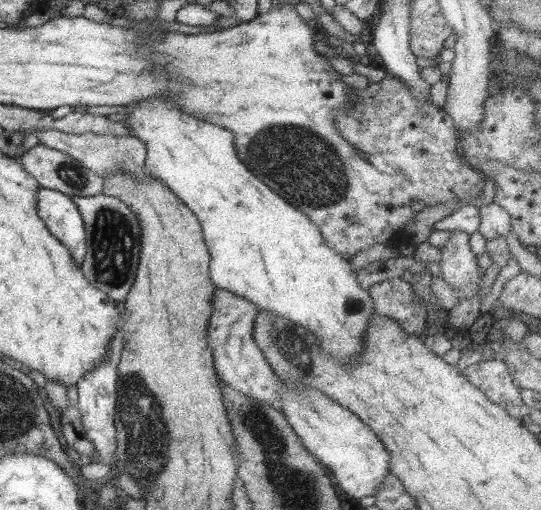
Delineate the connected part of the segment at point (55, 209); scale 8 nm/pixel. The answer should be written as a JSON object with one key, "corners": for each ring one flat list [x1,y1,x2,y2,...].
{"corners":[[38,190,38,215,49,232,69,249,70,257,81,267,86,257,86,230,78,206,62,192]]}

